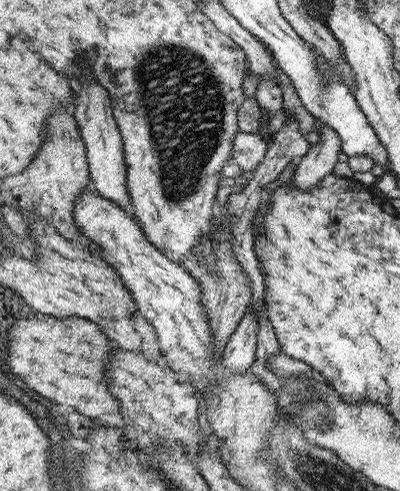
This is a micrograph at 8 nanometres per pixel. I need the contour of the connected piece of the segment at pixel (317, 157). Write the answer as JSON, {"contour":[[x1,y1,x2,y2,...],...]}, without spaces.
{"contour":[[317,122,320,140,311,146,307,155,303,156,294,172,293,187,297,187,301,192,307,192,311,187,315,187,319,180,332,174,336,166,337,156,341,150,341,138,331,126]]}

